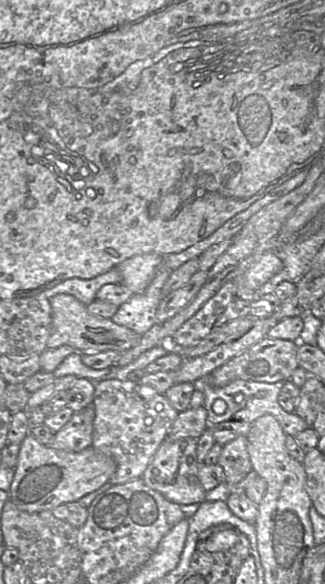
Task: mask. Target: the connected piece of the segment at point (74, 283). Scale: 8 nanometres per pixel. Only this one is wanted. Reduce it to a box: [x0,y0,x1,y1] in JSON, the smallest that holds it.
[39,268,122,305]

